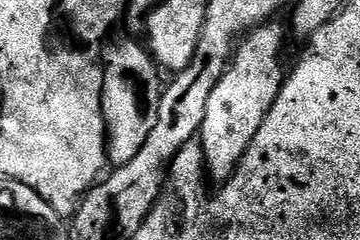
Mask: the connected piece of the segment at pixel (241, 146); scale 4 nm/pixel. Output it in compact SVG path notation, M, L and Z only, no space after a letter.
M277 20L267 21L241 39L233 52L233 61L207 102L207 116L201 125L199 141L205 157L205 170L217 184L228 182L239 168L247 148L251 148L255 140L255 132L263 128L267 112L271 112L287 77L287 66L285 70L285 62L281 59L285 50L285 30L279 23Z

